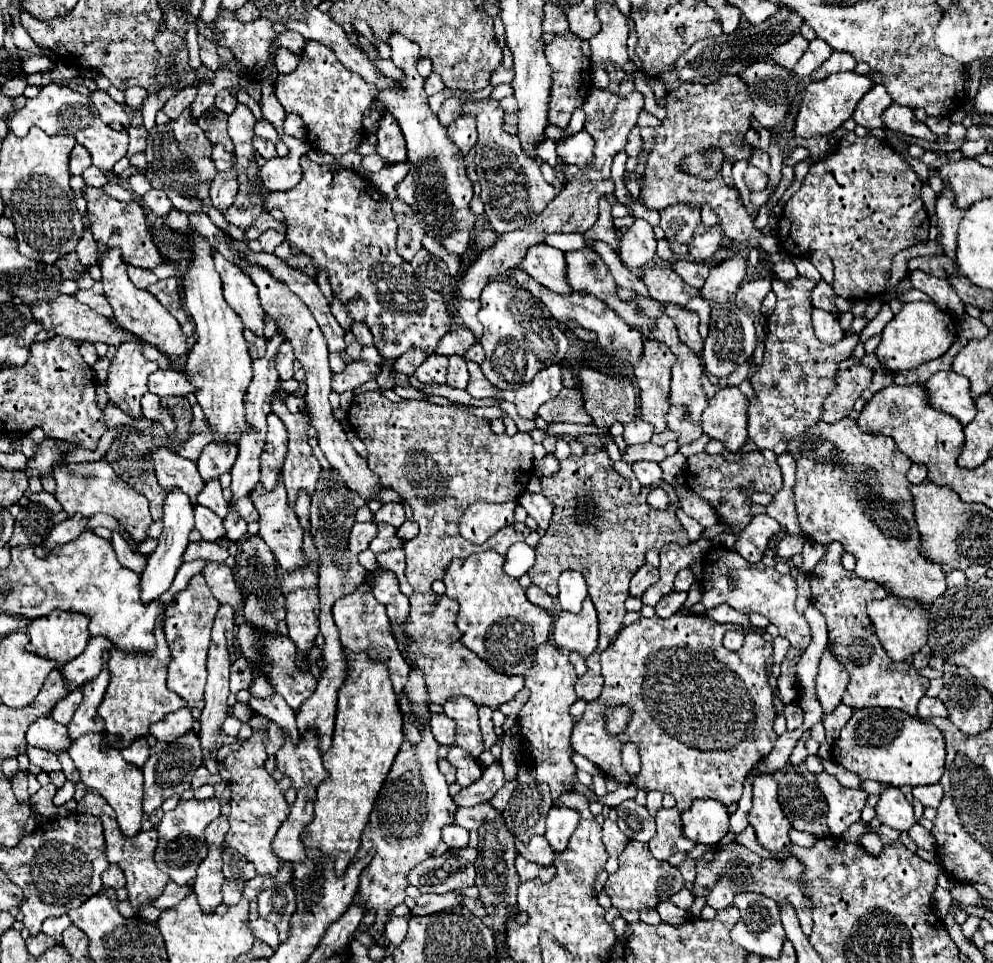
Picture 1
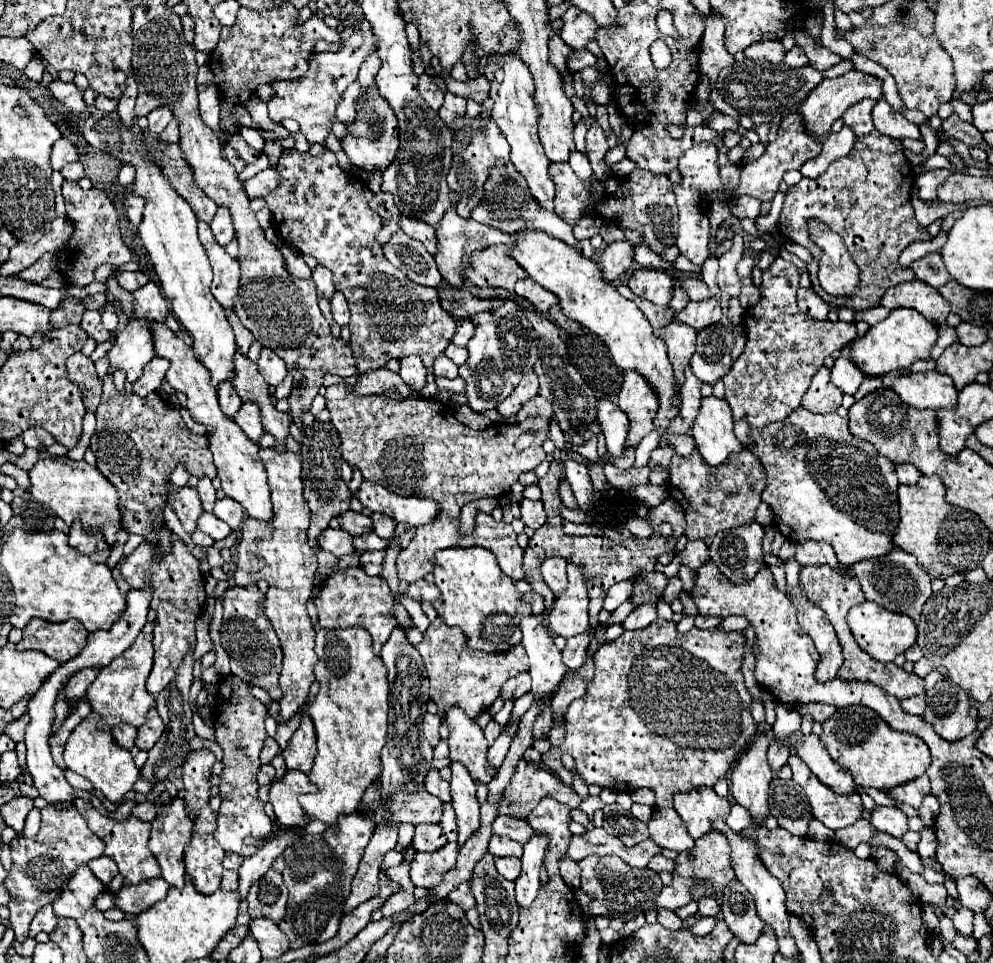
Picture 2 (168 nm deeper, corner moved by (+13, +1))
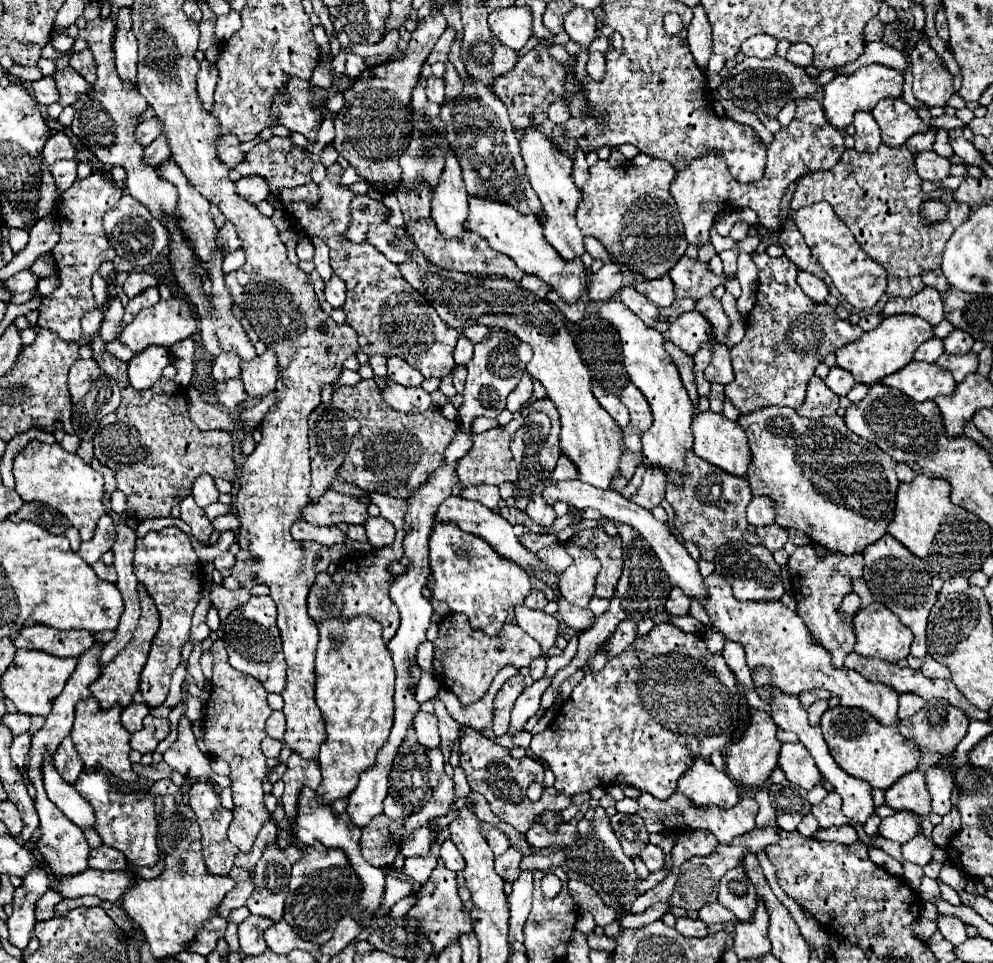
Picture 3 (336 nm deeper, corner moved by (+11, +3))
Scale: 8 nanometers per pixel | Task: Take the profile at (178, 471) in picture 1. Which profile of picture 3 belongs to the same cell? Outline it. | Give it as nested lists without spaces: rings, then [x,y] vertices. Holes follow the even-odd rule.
[[[187,496],[185,500],[181,500],[179,510],[181,510],[181,520],[191,526],[193,536],[195,536],[203,546],[209,546],[209,536],[211,536],[211,532],[213,532],[213,526],[211,526],[211,522],[207,520],[205,512],[203,512],[201,508],[197,508],[193,496]]]

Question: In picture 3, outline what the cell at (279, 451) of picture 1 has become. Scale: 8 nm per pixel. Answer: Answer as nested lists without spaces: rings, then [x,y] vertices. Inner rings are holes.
[[[239,378],[215,382],[215,384],[213,384],[213,390],[215,390],[217,404],[221,404],[221,406],[223,406],[225,410],[229,410],[229,412],[235,412],[237,404],[247,398],[247,396],[245,396],[245,388],[243,388],[243,384],[241,384]]]

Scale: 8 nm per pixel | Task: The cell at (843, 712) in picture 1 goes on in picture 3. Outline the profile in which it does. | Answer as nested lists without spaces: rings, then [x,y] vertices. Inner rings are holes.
[[[821,688],[805,690],[805,692],[801,692],[801,696],[799,696],[803,708],[809,708],[809,706],[811,706],[813,702],[817,702],[817,700],[829,700],[829,698],[831,698],[831,692],[829,692],[829,690],[821,690]]]

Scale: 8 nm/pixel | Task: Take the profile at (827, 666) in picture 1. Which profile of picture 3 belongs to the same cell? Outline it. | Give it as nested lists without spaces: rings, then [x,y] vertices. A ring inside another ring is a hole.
[[[815,544],[799,546],[789,556],[787,572],[791,578],[793,596],[797,600],[797,614],[801,616],[801,620],[805,620],[811,636],[821,646],[825,646],[825,650],[831,652],[833,664],[837,668],[843,666],[847,654],[853,652],[853,646],[855,646],[855,632],[853,632],[853,624],[849,622],[855,618],[855,614],[843,616],[843,614],[839,614],[839,606],[843,602],[843,596],[853,592],[851,584],[853,584],[853,580],[863,576],[863,568],[865,568],[865,562],[863,562],[861,552],[853,552],[849,556],[841,554],[841,552],[817,554]]]

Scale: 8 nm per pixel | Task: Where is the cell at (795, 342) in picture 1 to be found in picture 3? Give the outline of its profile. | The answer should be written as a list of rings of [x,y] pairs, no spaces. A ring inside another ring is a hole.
[[[753,252],[751,258],[759,270],[759,288],[755,306],[747,316],[745,338],[731,350],[735,380],[725,386],[725,398],[741,414],[765,406],[799,408],[805,400],[805,384],[817,364],[837,348],[861,338],[863,330],[849,320],[841,320],[829,304],[809,300],[795,280],[797,266],[787,256],[771,258],[765,252]],[[791,336],[819,336],[819,348],[797,350]]]

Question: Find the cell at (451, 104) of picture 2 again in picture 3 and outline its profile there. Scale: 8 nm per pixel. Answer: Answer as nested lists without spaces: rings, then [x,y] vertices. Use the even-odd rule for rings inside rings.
[[[445,62],[445,74],[443,74],[443,82],[445,82],[445,100],[453,100],[461,94],[463,82],[455,70],[455,66],[451,62]]]

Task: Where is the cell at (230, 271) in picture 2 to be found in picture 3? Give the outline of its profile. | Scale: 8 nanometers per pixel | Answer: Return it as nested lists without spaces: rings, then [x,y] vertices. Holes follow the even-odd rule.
[[[173,158],[163,160],[159,166],[159,176],[167,182],[171,182],[177,192],[177,224],[179,228],[185,232],[187,240],[193,244],[193,250],[199,254],[199,258],[203,260],[211,260],[213,252],[223,254],[217,248],[217,228],[213,224],[211,212],[209,212],[209,202],[205,200],[205,196],[201,196],[185,178],[185,174],[181,172],[181,168],[177,166],[177,162]]]

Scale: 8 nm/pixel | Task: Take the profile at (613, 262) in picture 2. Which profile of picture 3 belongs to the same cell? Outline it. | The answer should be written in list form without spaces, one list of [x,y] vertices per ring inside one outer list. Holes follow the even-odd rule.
[[[603,264],[603,268],[589,278],[587,296],[591,302],[607,302],[621,288],[621,266]]]

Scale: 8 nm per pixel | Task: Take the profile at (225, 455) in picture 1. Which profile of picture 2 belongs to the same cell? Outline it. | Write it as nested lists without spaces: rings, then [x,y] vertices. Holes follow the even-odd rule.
[[[223,384],[223,386],[219,386],[219,406],[221,406],[221,412],[229,418],[229,420],[235,420],[235,414],[237,414],[237,410],[241,408],[241,400],[239,400],[239,396],[237,396],[237,392],[235,392],[235,388],[233,386],[227,386],[227,384]]]

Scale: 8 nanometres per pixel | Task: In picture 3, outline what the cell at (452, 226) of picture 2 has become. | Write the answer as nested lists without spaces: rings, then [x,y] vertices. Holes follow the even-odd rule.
[[[447,150],[443,174],[431,192],[431,218],[437,222],[439,232],[445,238],[461,236],[461,232],[465,232],[463,222],[467,216],[467,192],[461,166],[453,150]]]

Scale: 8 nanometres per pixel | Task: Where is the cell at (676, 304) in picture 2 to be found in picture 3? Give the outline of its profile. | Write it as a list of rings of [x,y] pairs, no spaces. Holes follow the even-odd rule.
[[[681,256],[677,266],[669,272],[673,284],[675,284],[675,296],[677,298],[693,298],[699,300],[713,292],[717,286],[723,284],[726,291],[736,299],[741,295],[742,290],[736,278],[725,280],[723,275],[716,275],[709,270],[709,266],[697,258]]]

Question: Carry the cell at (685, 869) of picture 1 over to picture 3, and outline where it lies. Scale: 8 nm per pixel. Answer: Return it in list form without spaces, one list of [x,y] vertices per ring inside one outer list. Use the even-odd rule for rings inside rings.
[[[649,844],[649,846],[645,848],[645,852],[641,852],[639,858],[647,864],[649,872],[655,872],[655,870],[659,870],[659,868],[665,864],[665,856],[663,856],[661,848],[657,848],[657,846],[653,846],[653,844]]]

